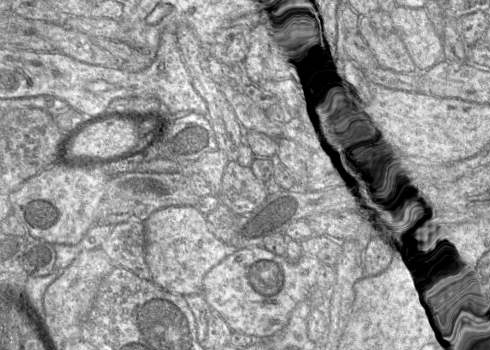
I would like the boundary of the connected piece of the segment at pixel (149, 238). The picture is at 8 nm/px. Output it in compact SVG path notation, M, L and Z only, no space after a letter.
M169 206L153 212L144 222L145 257L152 281L170 293L187 296L203 293L205 275L238 249L217 238L198 207Z

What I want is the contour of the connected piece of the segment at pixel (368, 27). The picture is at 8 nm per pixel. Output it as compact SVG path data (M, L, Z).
M377 10L360 16L357 31L373 52L379 67L400 73L417 71L388 13Z

